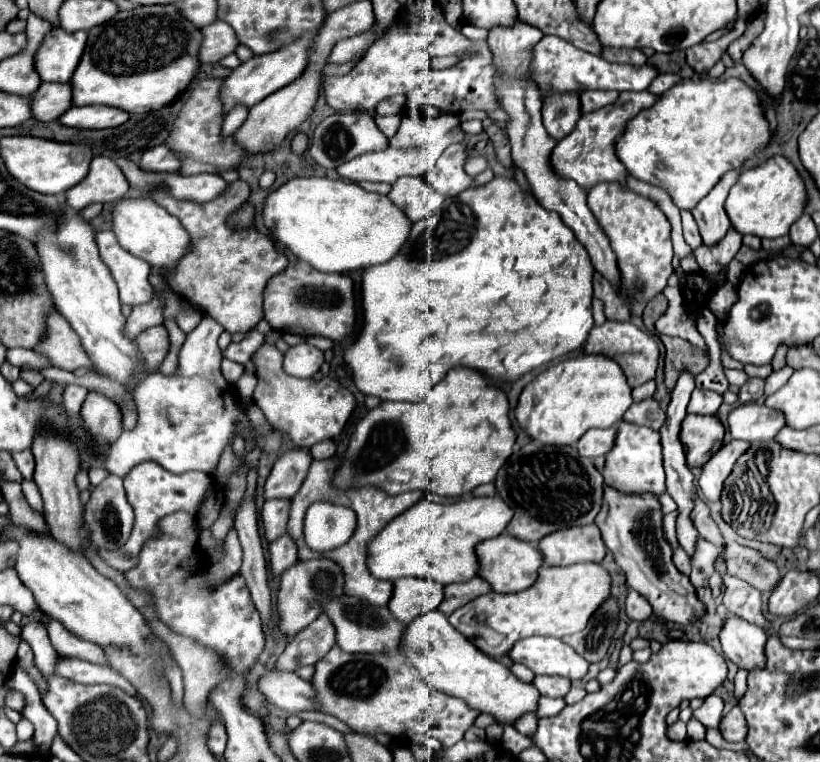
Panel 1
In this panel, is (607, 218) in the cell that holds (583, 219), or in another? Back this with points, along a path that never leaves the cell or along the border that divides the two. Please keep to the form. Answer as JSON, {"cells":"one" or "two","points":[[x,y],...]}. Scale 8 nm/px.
{"cells":"two","points":[[586,191],[587,204],[595,220],[598,221],[598,225],[600,225],[609,239],[610,247],[614,251],[614,255],[616,255],[619,272]]}

